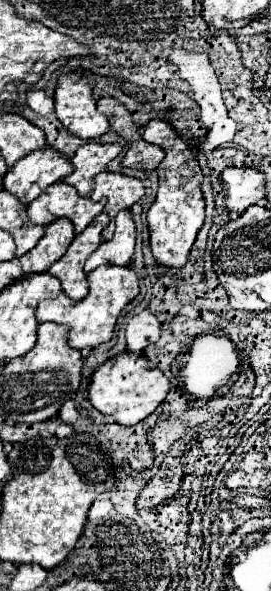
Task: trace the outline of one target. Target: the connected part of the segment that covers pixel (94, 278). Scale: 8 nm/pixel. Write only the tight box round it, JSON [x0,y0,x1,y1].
[35,265,139,349]

